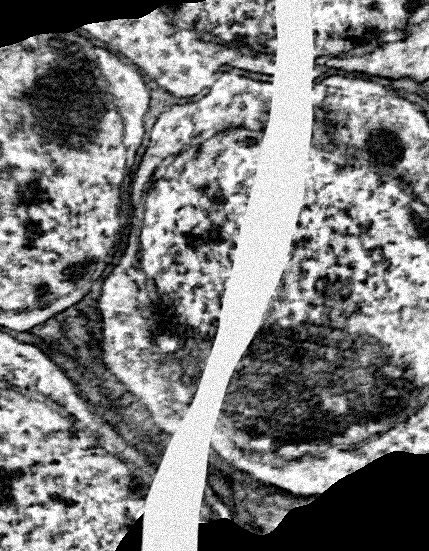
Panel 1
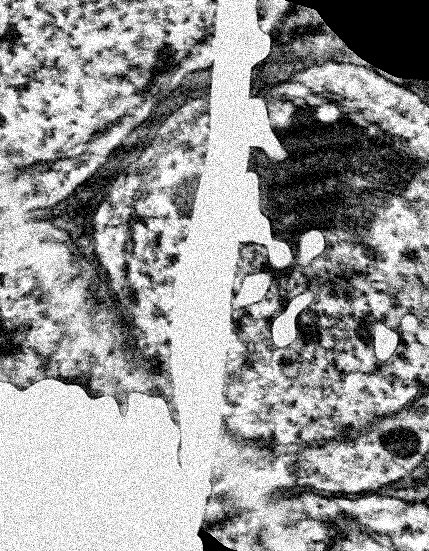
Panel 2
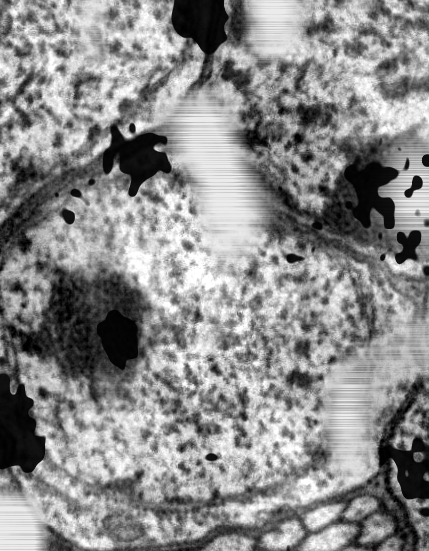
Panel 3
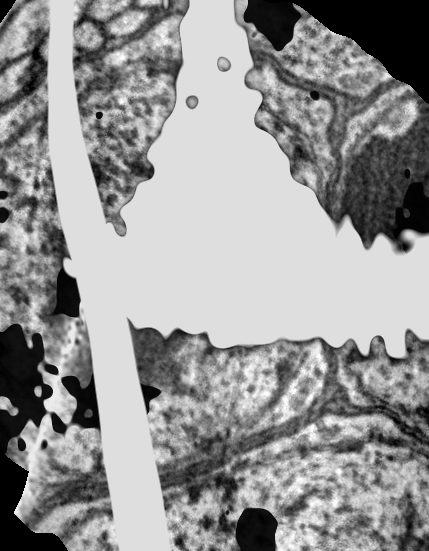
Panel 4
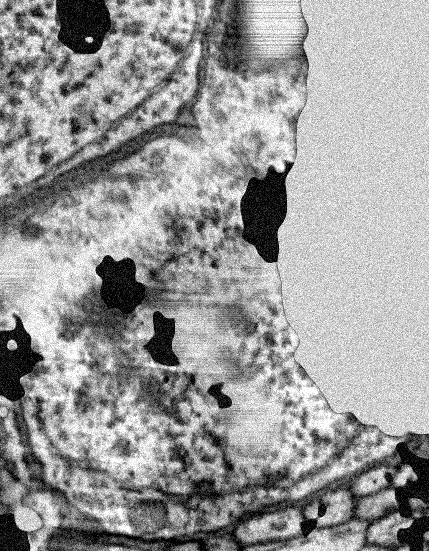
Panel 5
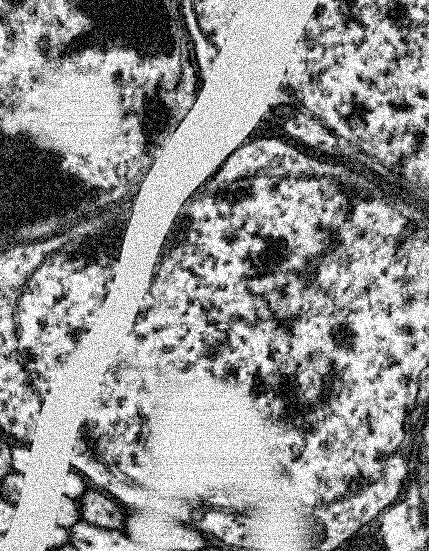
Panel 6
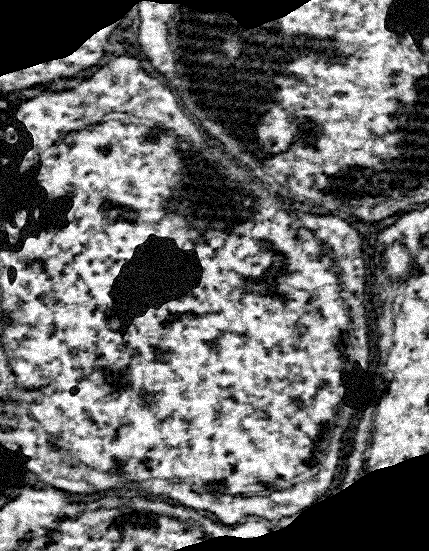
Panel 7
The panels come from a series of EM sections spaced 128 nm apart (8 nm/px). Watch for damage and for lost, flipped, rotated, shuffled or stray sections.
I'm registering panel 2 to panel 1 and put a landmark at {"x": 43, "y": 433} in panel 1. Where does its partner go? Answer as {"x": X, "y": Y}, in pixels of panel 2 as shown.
{"x": 56, "y": 116}

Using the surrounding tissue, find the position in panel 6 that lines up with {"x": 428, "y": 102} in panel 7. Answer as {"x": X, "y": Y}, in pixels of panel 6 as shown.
{"x": 100, "y": 4}

